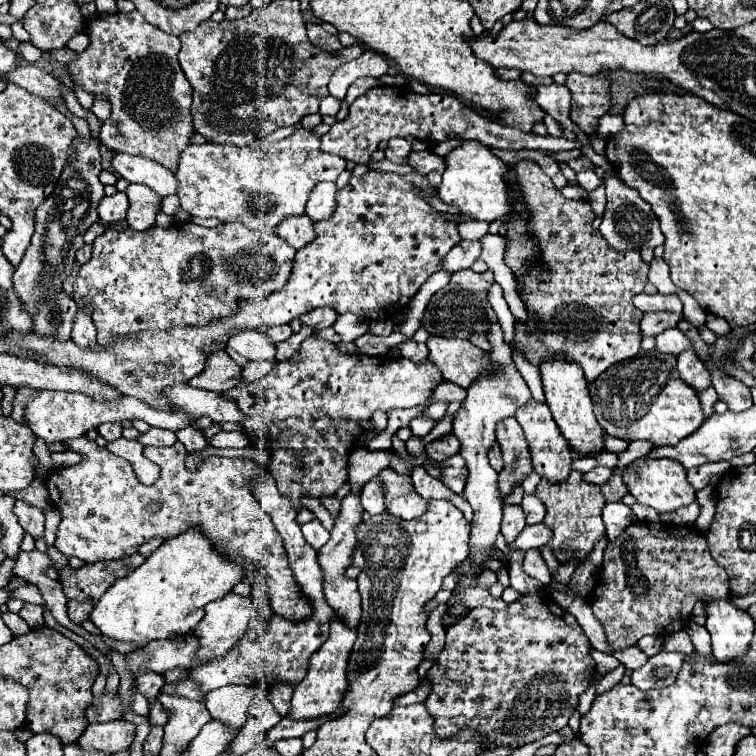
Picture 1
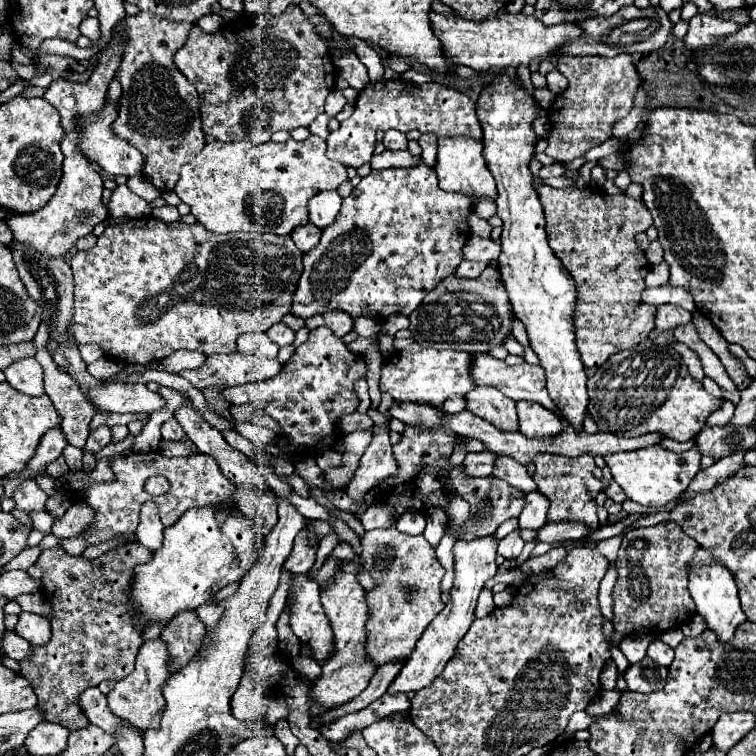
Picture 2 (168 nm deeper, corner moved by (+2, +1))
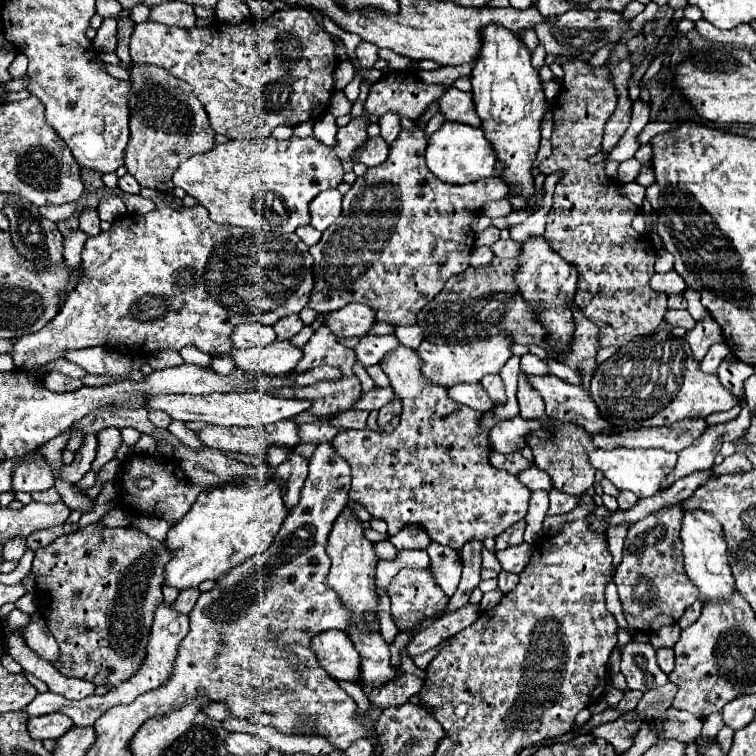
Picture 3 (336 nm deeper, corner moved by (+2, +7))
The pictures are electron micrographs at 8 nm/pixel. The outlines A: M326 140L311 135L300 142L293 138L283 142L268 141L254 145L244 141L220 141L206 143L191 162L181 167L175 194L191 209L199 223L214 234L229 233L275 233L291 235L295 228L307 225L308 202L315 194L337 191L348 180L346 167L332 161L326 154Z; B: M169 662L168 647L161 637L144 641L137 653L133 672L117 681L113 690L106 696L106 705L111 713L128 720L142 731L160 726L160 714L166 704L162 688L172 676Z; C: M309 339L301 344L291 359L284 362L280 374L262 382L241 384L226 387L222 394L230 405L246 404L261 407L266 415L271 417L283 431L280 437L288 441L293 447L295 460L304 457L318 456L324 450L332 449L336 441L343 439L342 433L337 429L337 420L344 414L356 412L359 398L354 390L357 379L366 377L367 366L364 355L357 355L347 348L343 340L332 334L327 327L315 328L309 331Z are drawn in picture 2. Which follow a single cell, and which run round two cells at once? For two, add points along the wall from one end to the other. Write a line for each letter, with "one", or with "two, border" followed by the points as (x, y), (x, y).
A: one
B: one
C: one

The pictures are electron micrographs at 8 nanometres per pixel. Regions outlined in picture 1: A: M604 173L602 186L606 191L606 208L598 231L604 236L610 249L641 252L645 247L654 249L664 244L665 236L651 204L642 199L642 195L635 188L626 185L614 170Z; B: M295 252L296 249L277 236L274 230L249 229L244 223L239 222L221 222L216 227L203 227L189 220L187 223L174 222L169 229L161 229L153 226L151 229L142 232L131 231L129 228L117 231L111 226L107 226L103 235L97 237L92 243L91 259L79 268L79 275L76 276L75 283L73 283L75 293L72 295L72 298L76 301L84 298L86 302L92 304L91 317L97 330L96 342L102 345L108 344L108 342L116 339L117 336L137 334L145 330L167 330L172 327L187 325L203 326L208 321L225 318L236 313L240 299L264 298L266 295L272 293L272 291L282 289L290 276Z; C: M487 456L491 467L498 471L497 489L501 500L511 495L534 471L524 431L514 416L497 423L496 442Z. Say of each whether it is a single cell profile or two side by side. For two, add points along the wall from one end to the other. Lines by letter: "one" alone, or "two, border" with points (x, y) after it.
A: one
B: one
C: two, border (496, 442), (499, 446), (502, 462), (501, 469), (498, 472)

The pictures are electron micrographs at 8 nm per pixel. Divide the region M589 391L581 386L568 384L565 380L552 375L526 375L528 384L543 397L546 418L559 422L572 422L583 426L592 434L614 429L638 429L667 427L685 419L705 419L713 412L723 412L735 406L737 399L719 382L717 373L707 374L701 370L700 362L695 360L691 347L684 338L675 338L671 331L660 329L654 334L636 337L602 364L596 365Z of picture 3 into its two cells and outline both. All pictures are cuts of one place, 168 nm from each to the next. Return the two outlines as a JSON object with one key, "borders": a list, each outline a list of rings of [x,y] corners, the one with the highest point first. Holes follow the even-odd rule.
{"borders":[[[[660,329],[654,334],[636,337],[602,364],[596,365],[590,382],[590,396],[597,405],[599,415],[614,429],[667,427],[685,419],[705,419],[713,412],[723,412],[735,406],[737,399],[719,382],[717,373],[707,374],[695,360],[691,347],[684,338],[675,338],[671,331]]],[[[551,373],[525,377],[543,397],[547,419],[578,424],[592,434],[610,430],[610,424],[599,415],[590,392],[581,386],[568,384]]]]}

